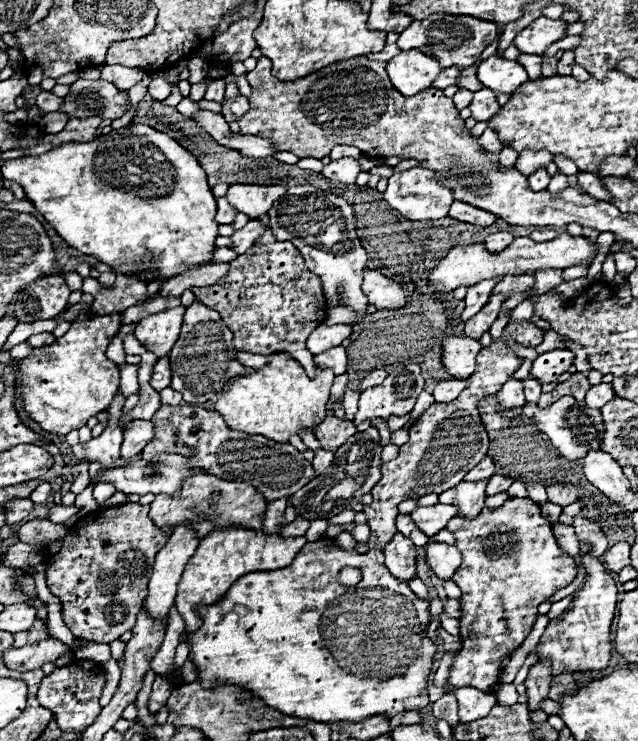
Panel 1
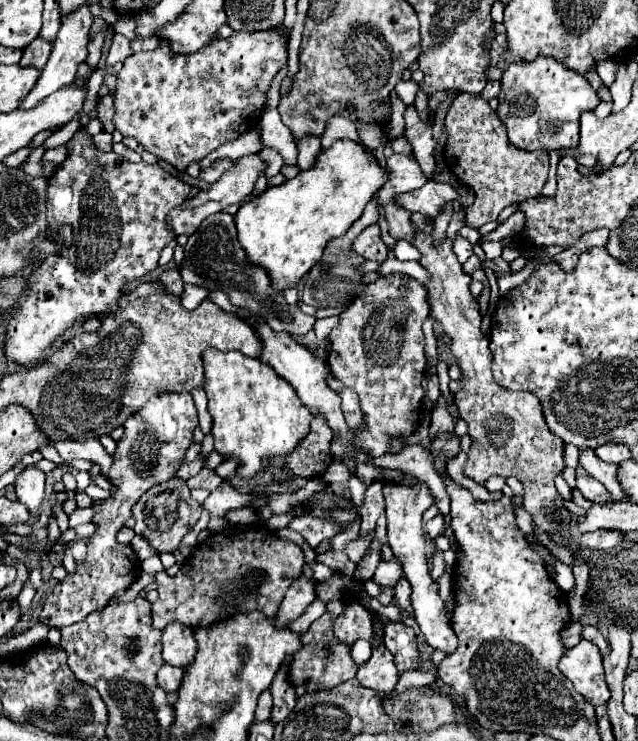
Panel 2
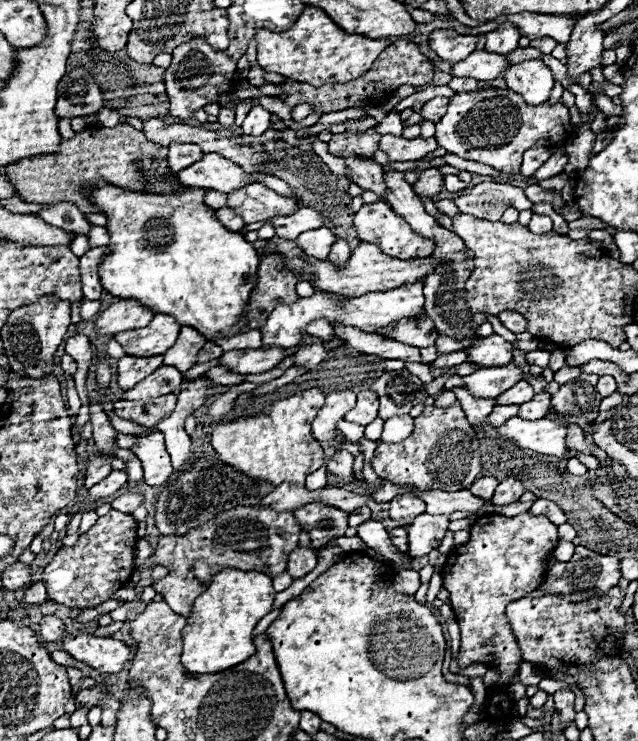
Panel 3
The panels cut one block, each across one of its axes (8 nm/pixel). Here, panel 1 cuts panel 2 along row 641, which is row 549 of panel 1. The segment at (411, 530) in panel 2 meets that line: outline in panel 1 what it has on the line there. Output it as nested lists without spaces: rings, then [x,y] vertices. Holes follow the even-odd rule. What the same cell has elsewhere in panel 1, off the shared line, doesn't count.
[[[430,538],[428,546],[426,546],[426,560],[428,560],[432,572],[442,580],[452,578],[452,574],[458,570],[460,562],[462,562],[456,546],[446,544],[446,542],[434,542],[434,538]]]

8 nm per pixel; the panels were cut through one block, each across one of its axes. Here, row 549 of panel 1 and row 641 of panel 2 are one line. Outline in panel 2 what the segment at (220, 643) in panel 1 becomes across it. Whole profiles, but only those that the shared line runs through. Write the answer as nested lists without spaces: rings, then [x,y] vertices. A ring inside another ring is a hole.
[[[336,600],[336,602],[330,602],[326,604],[326,612],[324,616],[320,616],[306,634],[302,634],[302,650],[298,650],[294,654],[294,660],[290,664],[290,680],[294,686],[306,682],[308,686],[308,692],[314,692],[314,690],[328,690],[328,688],[334,688],[346,680],[352,680],[356,676],[356,670],[358,666],[354,664],[354,660],[350,658],[350,644],[344,644],[340,642],[334,632],[332,632],[332,620],[342,614],[344,610],[344,602]]]

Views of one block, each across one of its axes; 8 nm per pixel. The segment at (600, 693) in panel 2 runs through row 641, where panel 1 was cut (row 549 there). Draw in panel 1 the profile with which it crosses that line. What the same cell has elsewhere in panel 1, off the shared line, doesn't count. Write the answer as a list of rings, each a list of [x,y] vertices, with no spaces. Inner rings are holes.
[[[580,546],[582,550],[582,562],[586,566],[586,584],[576,592],[572,600],[572,608],[564,612],[562,616],[548,622],[546,632],[542,634],[536,656],[538,660],[550,660],[552,666],[552,678],[556,678],[562,672],[572,674],[586,674],[586,672],[598,672],[608,668],[608,662],[612,658],[612,644],[610,644],[610,624],[616,612],[616,582],[610,576],[610,572],[604,568],[604,564],[598,558],[588,556],[588,546]]]

